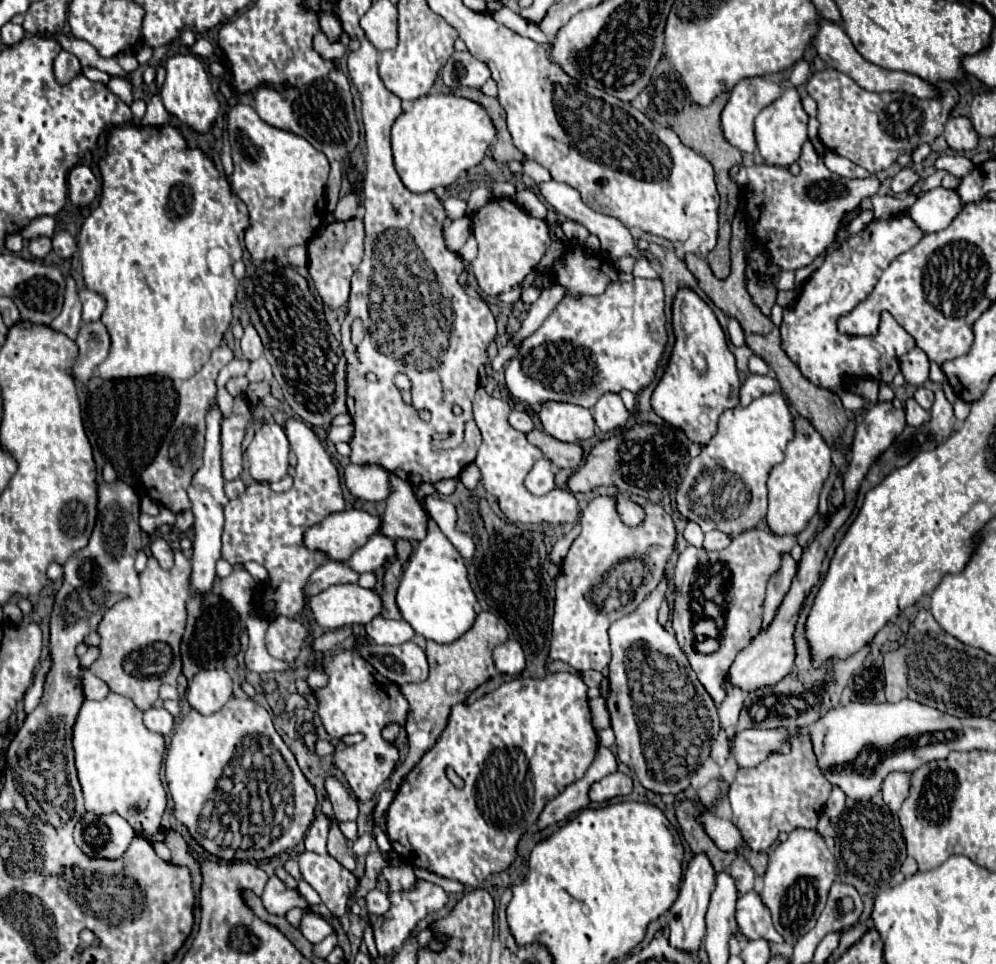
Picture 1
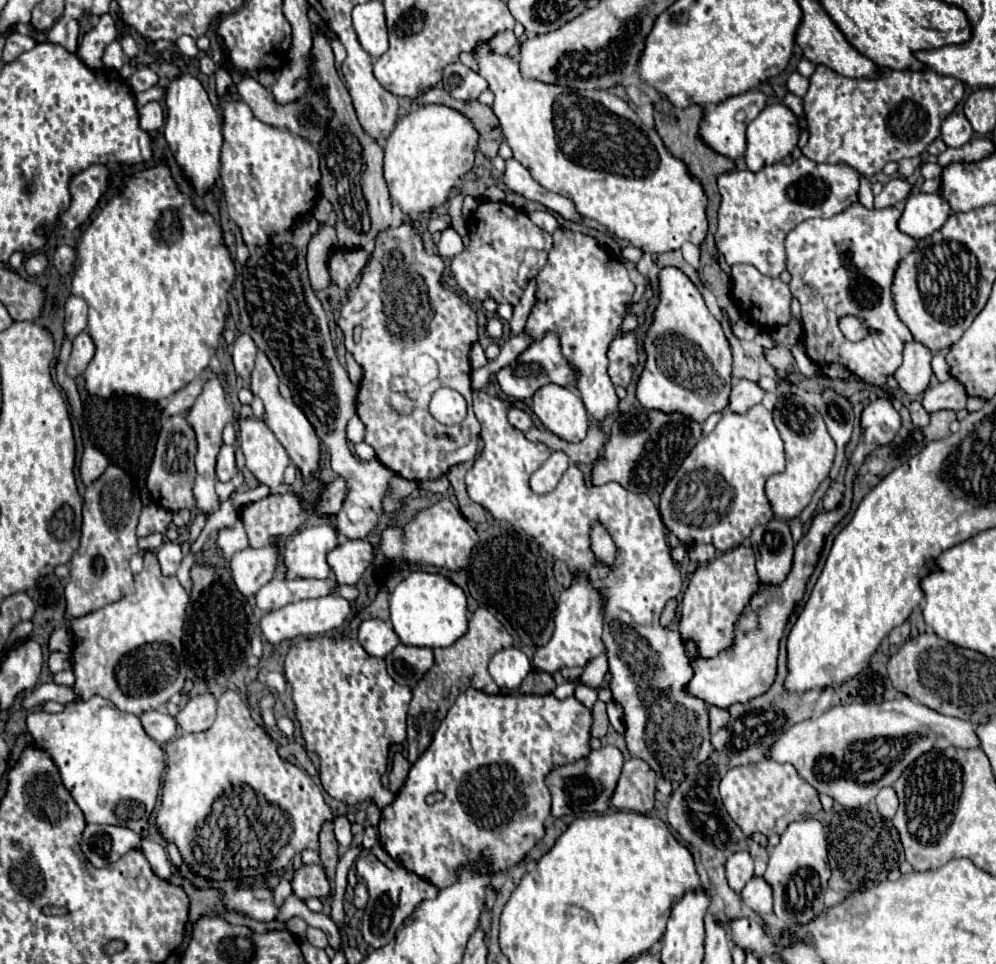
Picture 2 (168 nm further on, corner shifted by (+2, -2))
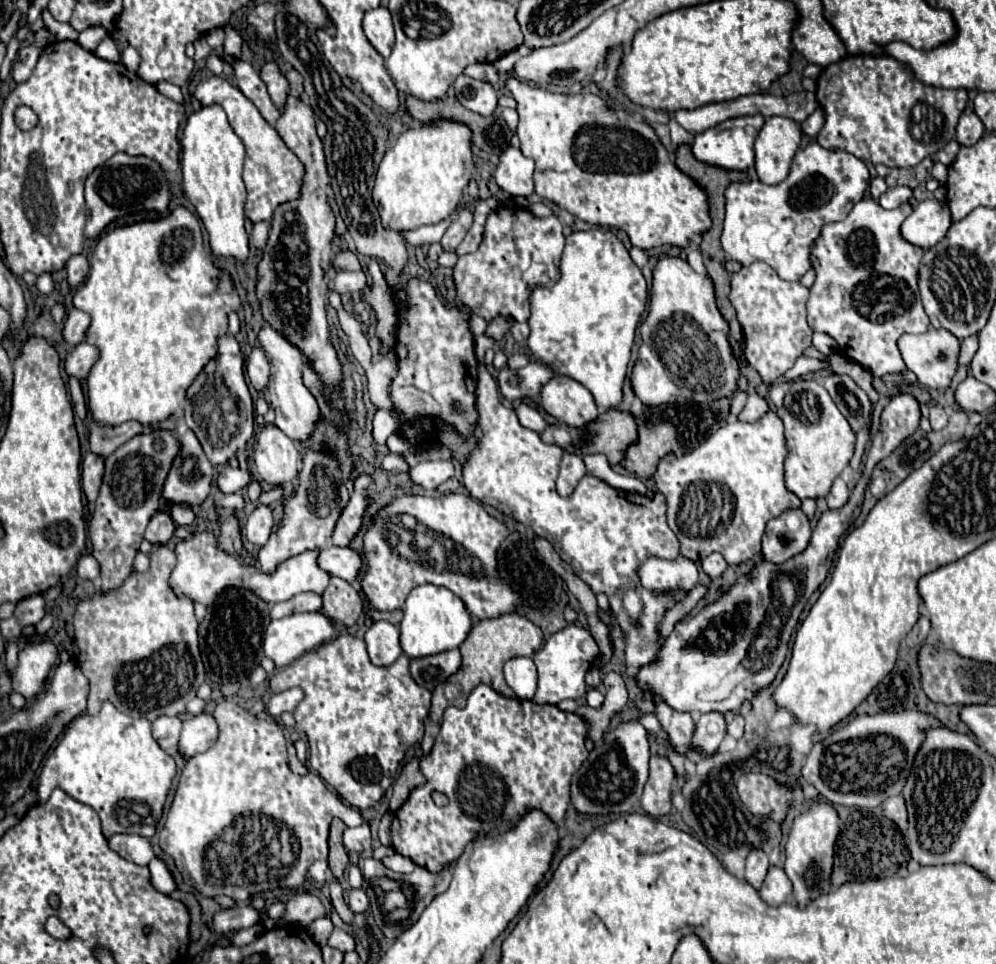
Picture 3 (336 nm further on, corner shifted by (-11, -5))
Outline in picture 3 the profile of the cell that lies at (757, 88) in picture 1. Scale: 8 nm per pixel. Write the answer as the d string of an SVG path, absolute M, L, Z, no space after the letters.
M762 114L730 118L714 128L708 128L708 130L696 134L692 152L698 160L702 160L706 164L714 164L714 166L720 166L726 170L746 170L754 164L754 140L762 126L764 126Z

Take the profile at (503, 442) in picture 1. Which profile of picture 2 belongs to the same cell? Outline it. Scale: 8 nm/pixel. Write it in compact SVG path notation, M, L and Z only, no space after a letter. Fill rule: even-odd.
M473 391L473 409L475 417L481 423L481 439L483 451L475 459L473 467L465 475L467 493L471 501L485 507L497 521L511 523L517 531L525 531L531 535L549 555L563 561L571 573L585 573L593 589L597 589L603 597L603 643L609 653L609 673L611 673L611 691L615 703L625 709L625 741L631 755L649 763L651 769L657 771L659 777L667 781L683 781L685 773L691 767L703 763L711 753L711 735L709 735L709 717L705 703L701 699L689 697L683 687L691 679L693 671L689 665L689 657L685 655L681 635L667 631L659 625L659 615L665 603L681 593L681 573L673 565L669 555L669 545L665 539L663 523L655 503L645 493L633 493L617 483L607 485L591 485L585 481L585 473L577 463L571 463L565 477L559 481L557 489L547 495L537 495L529 487L531 475L549 458L550 450L543 443L533 443L525 437L523 431L515 429L507 421L507 407L501 399L487 395L485 391ZM599 523L611 535L617 557L613 565L605 565L597 561L591 551L591 527Z

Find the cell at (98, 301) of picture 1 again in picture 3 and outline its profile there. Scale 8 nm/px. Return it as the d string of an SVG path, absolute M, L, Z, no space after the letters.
M72 308L66 316L64 330L62 330L64 342L74 348L76 344L80 344L86 338L88 328L90 328L90 316L78 308Z

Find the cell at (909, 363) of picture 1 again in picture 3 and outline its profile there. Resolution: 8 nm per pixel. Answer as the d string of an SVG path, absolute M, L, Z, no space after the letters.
M930 328L924 334L906 334L906 336L900 336L898 348L906 362L906 368L916 374L920 386L934 388L934 390L948 388L948 384L956 372L956 366L958 366L956 358L958 358L958 350L960 350L960 342L954 334L950 334L942 328L940 330Z

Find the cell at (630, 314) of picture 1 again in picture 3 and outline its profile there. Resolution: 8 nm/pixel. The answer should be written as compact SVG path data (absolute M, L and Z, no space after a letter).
M530 362L520 370L502 368L498 374L498 386L504 398L518 400L518 398L532 398L538 396L542 386L548 384L554 376L554 370L544 362Z

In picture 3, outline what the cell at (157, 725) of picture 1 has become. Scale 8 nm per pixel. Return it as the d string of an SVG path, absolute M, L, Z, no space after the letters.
M158 716L152 722L152 736L170 754L176 752L182 732L182 720L178 716Z

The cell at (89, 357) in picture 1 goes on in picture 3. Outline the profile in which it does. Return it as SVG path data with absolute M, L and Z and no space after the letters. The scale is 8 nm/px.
M82 342L82 344L74 346L72 352L68 354L68 358L66 358L66 374L76 376L78 380L84 380L98 358L100 358L98 348L88 344L88 342Z

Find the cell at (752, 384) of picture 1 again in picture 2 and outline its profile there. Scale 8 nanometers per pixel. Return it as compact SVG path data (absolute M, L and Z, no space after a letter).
M741 379L741 381L737 381L733 385L731 397L729 397L729 411L733 411L733 413L745 413L753 405L761 403L763 395L765 395L765 391L757 383Z

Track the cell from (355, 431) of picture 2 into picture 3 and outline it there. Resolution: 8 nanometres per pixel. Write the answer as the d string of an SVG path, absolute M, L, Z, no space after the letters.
M376 410L372 418L372 438L376 444L386 444L388 436L394 432L394 418L390 410Z

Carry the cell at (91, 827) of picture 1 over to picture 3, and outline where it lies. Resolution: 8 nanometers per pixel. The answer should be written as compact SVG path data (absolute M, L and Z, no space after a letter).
M114 834L112 838L108 838L108 846L124 860L140 866L148 866L148 862L154 858L150 842L138 834Z

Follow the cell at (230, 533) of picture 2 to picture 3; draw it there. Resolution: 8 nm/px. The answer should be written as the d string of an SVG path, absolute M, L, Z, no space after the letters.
M258 506L246 520L244 536L248 542L256 546L264 546L268 542L268 536L272 532L272 510L270 506Z

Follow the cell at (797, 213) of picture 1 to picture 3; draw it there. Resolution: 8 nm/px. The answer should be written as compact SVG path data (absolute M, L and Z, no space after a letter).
M814 140L806 148L796 152L790 166L790 174L780 184L768 186L760 180L746 180L746 182L732 182L726 188L726 220L722 232L722 248L726 256L740 262L742 266L760 260L772 266L782 280L800 280L810 270L808 246L818 238L822 224L842 220L848 214L850 206L862 200L868 182L870 174L862 160L850 156L848 152L826 152Z

